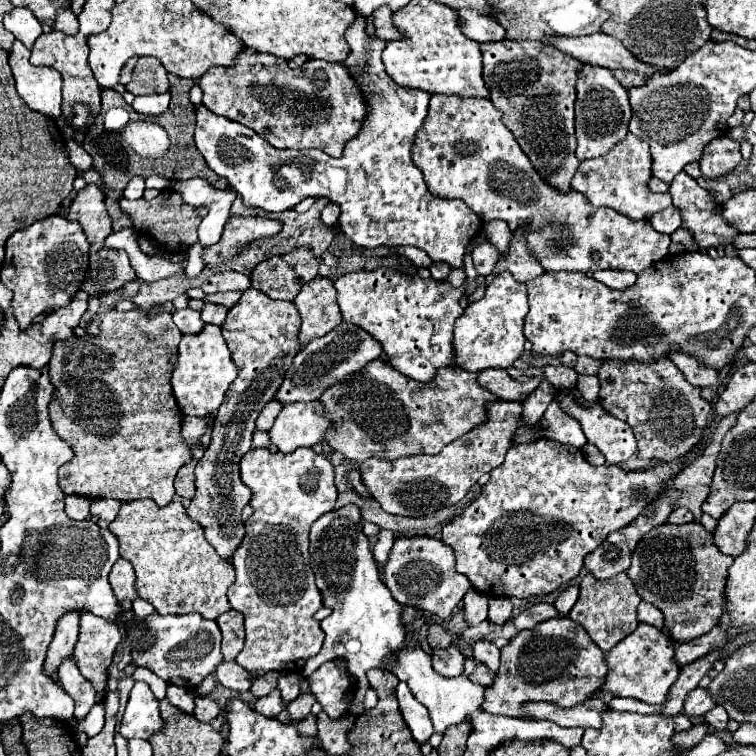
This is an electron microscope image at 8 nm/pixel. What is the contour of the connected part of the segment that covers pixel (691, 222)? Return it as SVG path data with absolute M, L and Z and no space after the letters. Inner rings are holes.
M680 171L674 181L670 183L670 191L672 195L672 205L676 209L682 211L682 227L690 229L692 235L694 235L694 241L698 243L700 251L706 251L710 247L718 247L720 243L724 245L732 245L732 241L736 239L738 231L734 227L730 227L728 223L724 223L724 217L722 217L722 207L714 205L710 193L706 189L702 189L696 179L692 179L690 175L686 175L684 171Z

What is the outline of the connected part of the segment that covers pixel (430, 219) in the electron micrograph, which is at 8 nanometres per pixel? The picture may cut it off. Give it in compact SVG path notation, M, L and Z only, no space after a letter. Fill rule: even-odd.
M358 15L356 23L346 31L346 39L348 39L352 53L348 55L348 59L344 63L350 69L350 75L360 85L364 99L368 103L370 115L368 115L368 121L364 123L360 135L350 139L350 143L340 159L332 159L332 157L326 159L324 151L314 151L314 149L302 149L302 151L276 149L266 139L262 139L256 131L248 129L246 125L230 121L226 117L218 117L202 105L196 111L196 133L194 133L196 147L202 153L202 157L206 159L208 167L216 175L224 177L228 181L228 185L240 193L242 203L246 207L258 207L258 209L264 209L270 213L280 213L280 211L292 209L306 197L326 197L332 203L340 205L340 209L342 209L340 229L356 245L368 247L368 249L374 249L380 245L414 245L418 249L424 249L432 261L444 261L452 269L462 269L466 247L472 239L478 237L484 221L476 213L472 213L464 201L438 199L438 197L430 195L430 191L426 189L420 169L410 159L410 149L416 139L416 131L422 127L422 121L428 113L430 93L420 91L420 89L400 87L398 83L394 83L388 77L388 73L384 71L384 63L380 59L380 55L386 47L386 41L382 41L378 37L374 37L374 39L368 37L364 27L366 27L366 19L362 15Z

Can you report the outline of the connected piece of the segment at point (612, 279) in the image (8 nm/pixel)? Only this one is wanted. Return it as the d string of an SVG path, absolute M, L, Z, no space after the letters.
M596 271L592 277L610 289L628 289L636 283L636 273L632 271Z

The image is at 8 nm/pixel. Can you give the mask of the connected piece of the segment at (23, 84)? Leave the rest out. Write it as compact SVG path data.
M14 41L10 49L10 67L16 79L16 89L26 105L42 115L60 117L62 105L62 75L52 67L36 67L30 59L30 49Z

